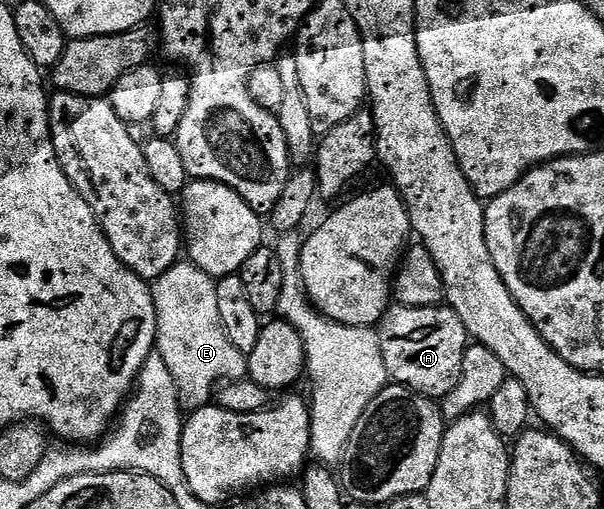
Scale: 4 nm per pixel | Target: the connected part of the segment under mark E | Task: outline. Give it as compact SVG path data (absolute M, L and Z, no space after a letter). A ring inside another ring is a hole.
M180 261L162 273L151 289L156 310L155 350L166 361L170 377L174 377L180 406L184 409L209 406L221 385L243 379L248 373L248 357L230 345L230 337L222 329L216 279L193 262Z

